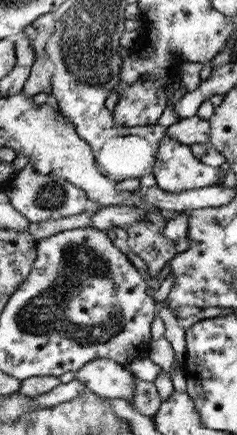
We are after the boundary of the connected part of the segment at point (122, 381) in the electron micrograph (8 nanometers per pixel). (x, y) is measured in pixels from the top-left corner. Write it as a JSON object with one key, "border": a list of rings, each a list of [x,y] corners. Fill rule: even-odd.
{"border":[[[96,359],[77,372],[79,378],[89,390],[105,398],[132,399],[136,389],[136,377],[129,371],[128,365],[115,359]]]}

